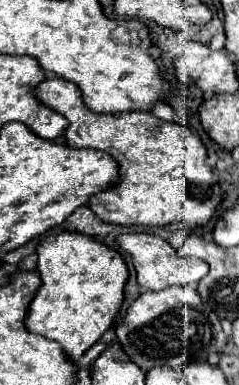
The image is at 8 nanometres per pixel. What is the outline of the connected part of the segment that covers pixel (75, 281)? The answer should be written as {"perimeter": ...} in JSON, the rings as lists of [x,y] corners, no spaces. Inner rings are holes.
{"perimeter":[[[59,232],[45,238],[37,256],[43,284],[29,304],[25,326],[29,332],[59,342],[65,356],[77,362],[111,328],[123,302],[127,264],[119,252],[79,232]]]}

